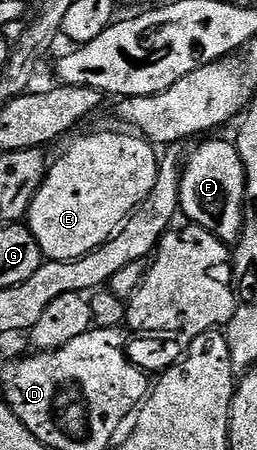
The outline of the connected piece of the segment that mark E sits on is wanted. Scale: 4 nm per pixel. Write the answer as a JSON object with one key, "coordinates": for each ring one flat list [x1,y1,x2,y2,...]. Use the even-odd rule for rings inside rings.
{"coordinates":[[94,131,78,139,58,160,49,164,46,180,30,203,28,226,47,260,79,259,110,240,156,185,160,155,137,133]]}

